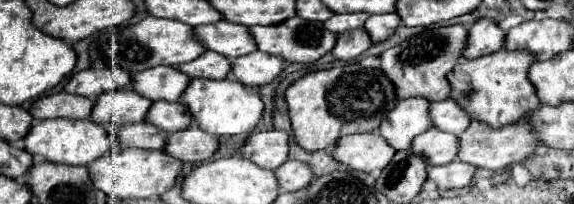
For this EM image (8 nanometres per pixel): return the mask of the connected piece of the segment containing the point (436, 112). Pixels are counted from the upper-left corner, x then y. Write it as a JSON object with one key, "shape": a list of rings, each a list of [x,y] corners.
{"shape":[[[451,98],[431,104],[431,120],[433,120],[435,128],[457,134],[457,136],[463,134],[467,130],[467,126],[471,124],[469,112],[465,112],[465,108],[461,108]]]}

